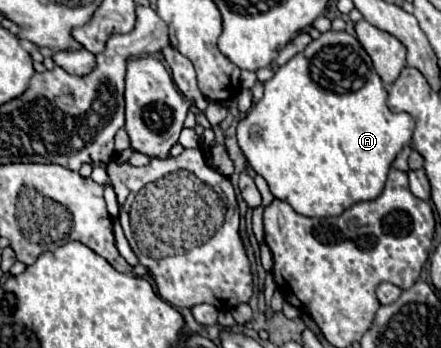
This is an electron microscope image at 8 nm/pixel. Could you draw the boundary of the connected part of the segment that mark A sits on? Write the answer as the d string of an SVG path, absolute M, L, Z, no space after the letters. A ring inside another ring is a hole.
M326 31L326 33L320 35L320 39L316 39L316 41L312 41L308 45L306 55L304 53L294 55L264 85L264 97L262 97L262 101L252 111L248 111L246 119L242 119L238 123L238 143L240 143L240 149L246 155L248 163L252 165L252 169L266 179L266 183L268 183L268 187L270 187L270 191L272 191L274 197L290 203L296 213L306 215L306 217L336 217L342 211L346 211L348 207L352 207L352 205L356 205L360 201L372 201L372 199L376 199L382 193L384 183L386 183L386 175L388 175L388 171L390 171L396 155L412 139L414 119L408 113L394 113L394 111L390 111L388 105L386 105L386 99L388 99L388 93L384 89L384 83L378 77L378 73L374 71L372 59L364 51L364 47L360 45L360 41L354 35L346 33L346 31L342 31L342 33L338 33L338 31Z

